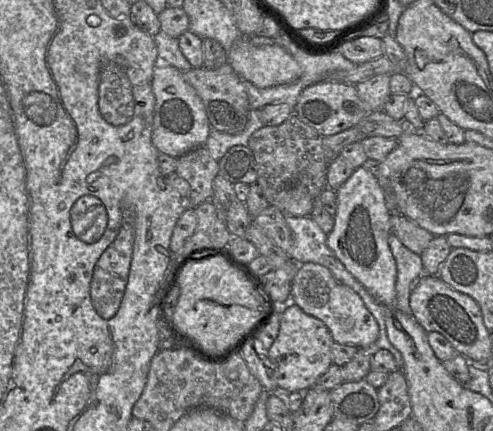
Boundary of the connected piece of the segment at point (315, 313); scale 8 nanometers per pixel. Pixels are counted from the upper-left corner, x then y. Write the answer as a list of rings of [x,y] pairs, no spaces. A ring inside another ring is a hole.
[[[316,263],[299,264],[291,281],[290,301],[305,313],[321,320],[329,329],[334,342],[368,347],[379,335],[379,325],[361,297],[350,287],[339,282],[329,269]]]

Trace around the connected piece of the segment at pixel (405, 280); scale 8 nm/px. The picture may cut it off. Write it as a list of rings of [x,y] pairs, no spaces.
[[[392,232],[388,237],[388,244],[396,262],[396,309],[406,314],[412,314],[409,304],[410,285],[416,278],[421,278],[425,272],[421,255],[405,247]]]

